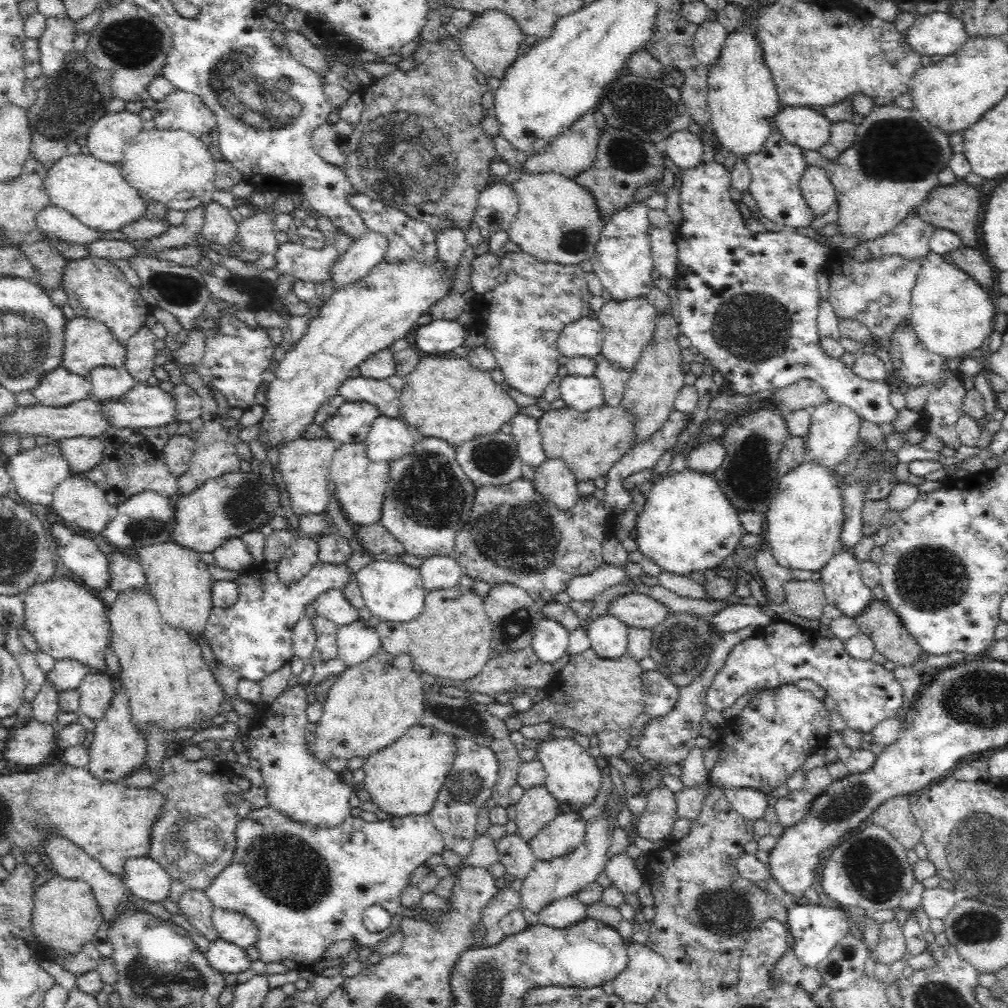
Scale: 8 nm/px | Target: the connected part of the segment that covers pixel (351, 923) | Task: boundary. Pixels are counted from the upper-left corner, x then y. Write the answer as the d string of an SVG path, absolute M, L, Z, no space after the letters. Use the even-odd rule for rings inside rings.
M274 807L256 808L248 813L235 828L235 839L236 846L233 852L233 857L229 860L229 863L221 870L215 879L203 890L209 903L212 904L213 908L221 908L226 912L237 912L243 914L252 920L256 930L258 931L258 940L256 940L256 950L260 954L260 961L265 964L272 962L280 963L281 960L289 959L294 960L300 968L309 969L314 964L320 962L323 959L324 953L327 949L334 944L336 941L353 940L358 942L358 945L362 947L374 947L381 941L389 938L399 929L400 921L403 916L412 916L412 918L424 918L424 920L430 920L434 922L436 916L434 916L434 909L407 909L401 903L401 894L404 887L409 884L409 876L414 872L415 868L426 863L430 856L440 856L443 854L447 846L444 844L444 839L436 825L432 822L432 819L424 815L408 815L403 817L395 817L378 819L377 822L367 822L361 817L354 817L348 815L342 824L332 825L331 827L320 827L320 825L312 824L312 821L296 821L292 817L286 816L280 809ZM378 905L385 908L391 916L391 923L387 929L382 932L368 932L364 926L362 920L362 912L367 906Z

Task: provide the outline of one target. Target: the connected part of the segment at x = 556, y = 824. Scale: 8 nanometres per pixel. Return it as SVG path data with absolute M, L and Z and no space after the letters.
M576 811L561 812L529 840L538 861L564 856L576 848L585 833L585 820Z

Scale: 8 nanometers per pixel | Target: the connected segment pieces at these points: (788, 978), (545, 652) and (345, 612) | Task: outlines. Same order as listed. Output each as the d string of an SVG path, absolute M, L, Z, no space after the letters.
M788 935L787 945L790 946L779 961L773 975L777 982L786 982L791 986L806 991L812 995L820 986L823 986L823 977L816 967L806 967L797 960L793 950L793 938Z
M543 617L536 625L531 646L544 662L553 663L567 654L570 632L556 619Z
M329 588L313 603L316 613L334 622L339 627L359 618L359 611L347 601L343 590Z

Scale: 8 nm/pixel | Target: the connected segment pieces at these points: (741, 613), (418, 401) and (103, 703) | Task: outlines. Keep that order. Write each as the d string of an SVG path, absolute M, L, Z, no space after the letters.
M732 604L720 610L716 615L711 616L707 621L717 632L734 632L735 630L756 625L759 627L768 626L772 620L766 618L765 614L754 606L748 604Z
M428 355L418 361L416 368L405 376L403 382L400 393L401 418L408 426L415 428L422 437L440 436L442 440L448 440L450 444L459 445L480 435L500 431L501 426L508 423L520 408L516 405L514 398L511 398L502 388L502 385L494 382L490 371L476 369L468 356Z
M91 672L78 685L80 693L79 713L88 718L99 719L108 708L114 687L109 673Z

